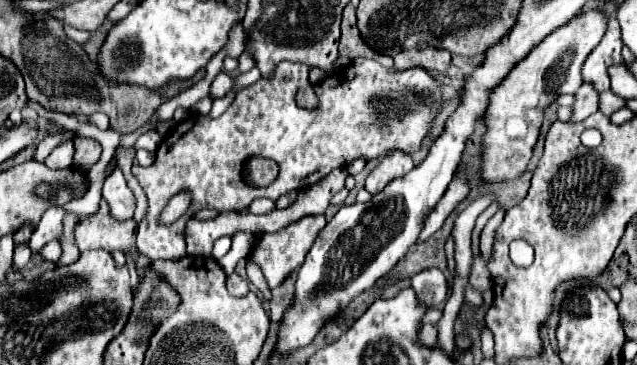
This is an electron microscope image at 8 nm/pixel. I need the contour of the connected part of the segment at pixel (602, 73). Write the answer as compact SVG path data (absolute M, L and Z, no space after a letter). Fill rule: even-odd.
M609 18L609 26L607 26L607 34L605 38L599 42L599 46L587 56L583 68L581 68L581 76L583 82L591 84L597 92L603 92L609 88L609 76L607 76L607 68L611 64L621 64L621 32L619 32L619 24L613 18Z

